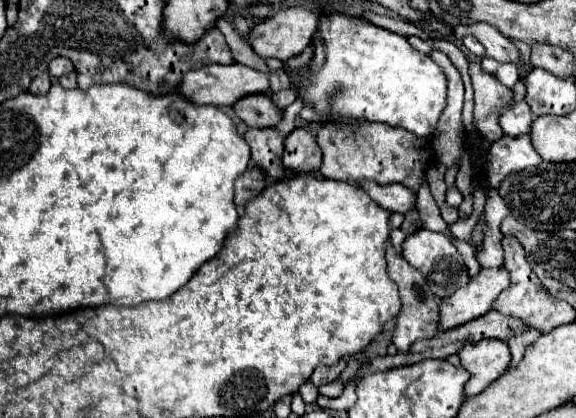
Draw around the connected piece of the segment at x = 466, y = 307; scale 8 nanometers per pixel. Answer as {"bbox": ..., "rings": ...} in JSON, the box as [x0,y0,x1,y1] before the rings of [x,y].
{"bbox":[441,267,511,329],"rings":[[[505,267],[499,269],[481,269],[477,277],[473,277],[465,287],[459,287],[451,297],[441,303],[441,329],[453,329],[469,319],[477,319],[491,311],[491,303],[511,285],[511,279]]]}

